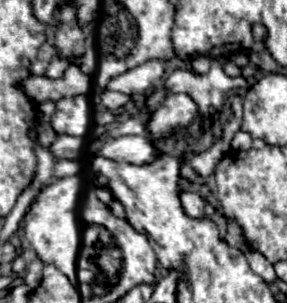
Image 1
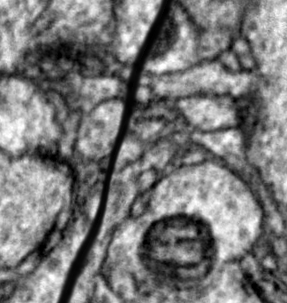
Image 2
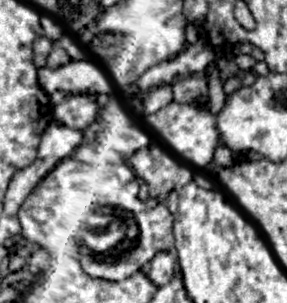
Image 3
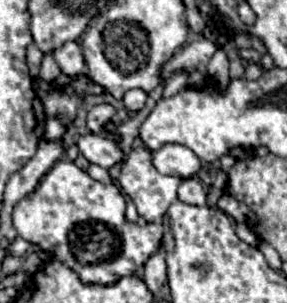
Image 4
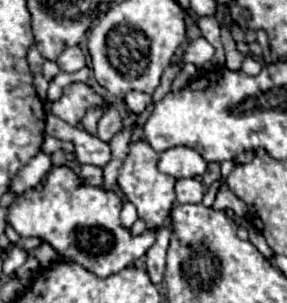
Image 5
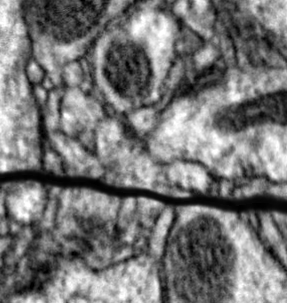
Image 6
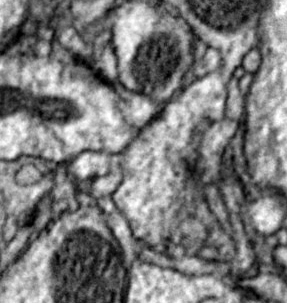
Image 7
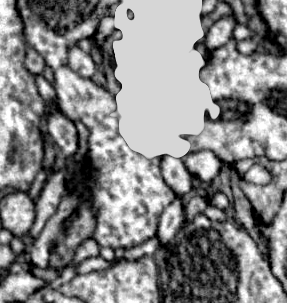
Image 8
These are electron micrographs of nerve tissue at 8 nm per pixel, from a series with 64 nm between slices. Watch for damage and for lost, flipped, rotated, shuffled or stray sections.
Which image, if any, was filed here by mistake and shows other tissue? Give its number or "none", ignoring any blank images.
none

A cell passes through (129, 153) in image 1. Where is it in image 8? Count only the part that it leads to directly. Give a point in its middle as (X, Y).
(204, 165)

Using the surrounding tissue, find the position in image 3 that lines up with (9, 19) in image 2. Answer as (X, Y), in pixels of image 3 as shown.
(279, 17)

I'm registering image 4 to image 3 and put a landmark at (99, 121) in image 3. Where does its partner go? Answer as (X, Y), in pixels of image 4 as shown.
(87, 129)

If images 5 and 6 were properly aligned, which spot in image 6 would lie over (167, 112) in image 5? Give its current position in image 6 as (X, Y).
(166, 123)

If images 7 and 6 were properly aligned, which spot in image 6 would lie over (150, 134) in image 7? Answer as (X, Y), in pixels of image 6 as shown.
(135, 148)

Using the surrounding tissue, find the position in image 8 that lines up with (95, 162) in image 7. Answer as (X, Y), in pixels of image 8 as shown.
(191, 162)

